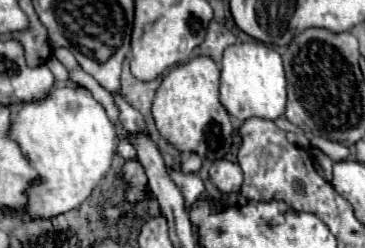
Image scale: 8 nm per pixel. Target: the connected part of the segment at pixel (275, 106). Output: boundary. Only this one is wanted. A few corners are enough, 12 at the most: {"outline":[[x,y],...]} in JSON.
{"outline":[[236,43],[222,57],[220,103],[238,121],[286,109],[280,53]]}

